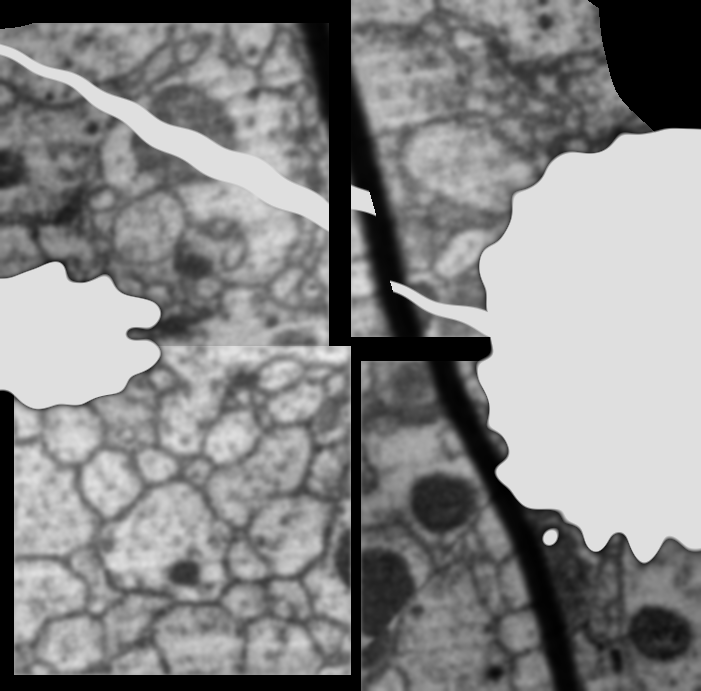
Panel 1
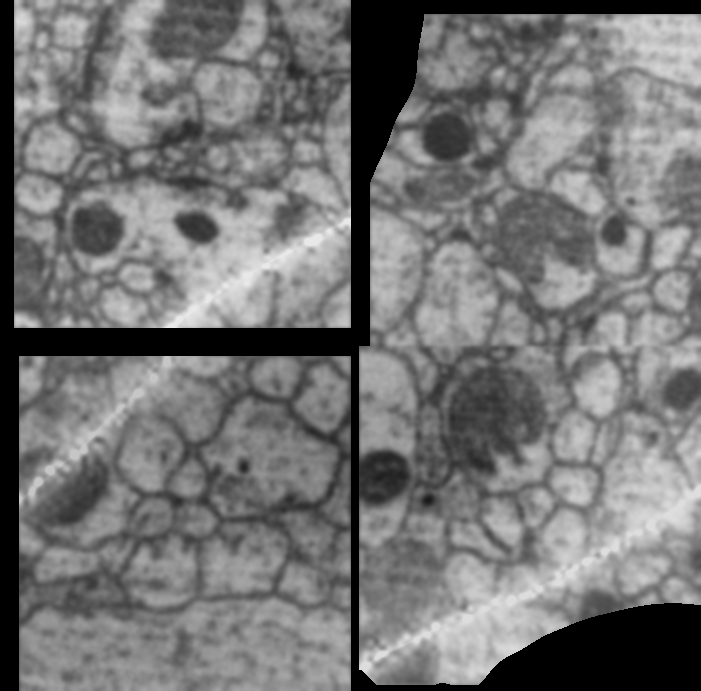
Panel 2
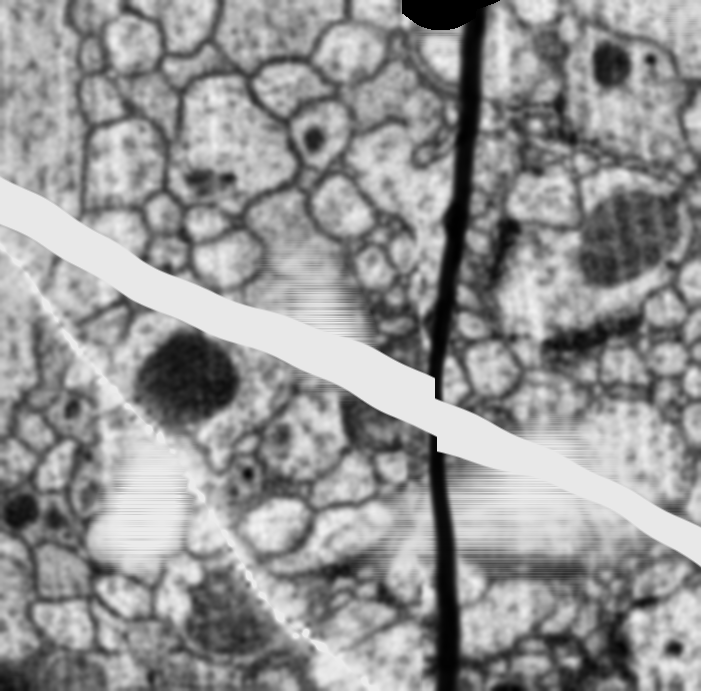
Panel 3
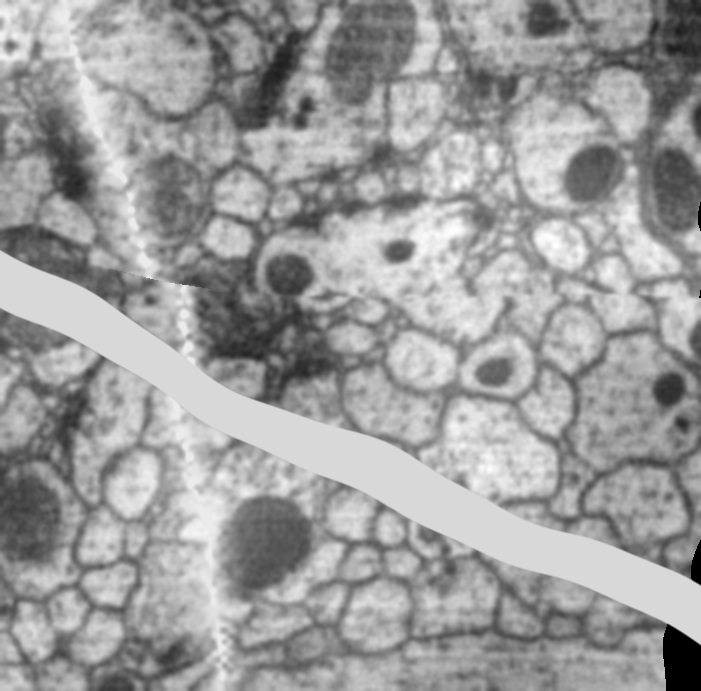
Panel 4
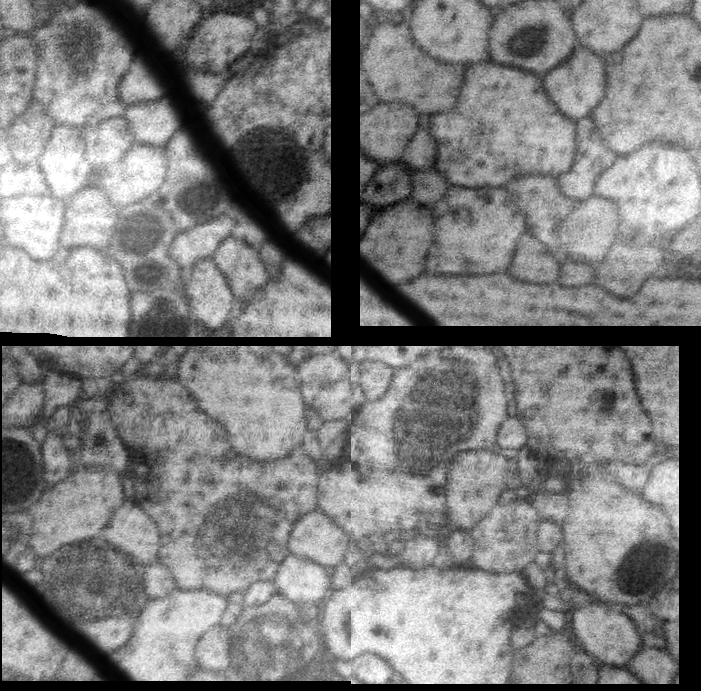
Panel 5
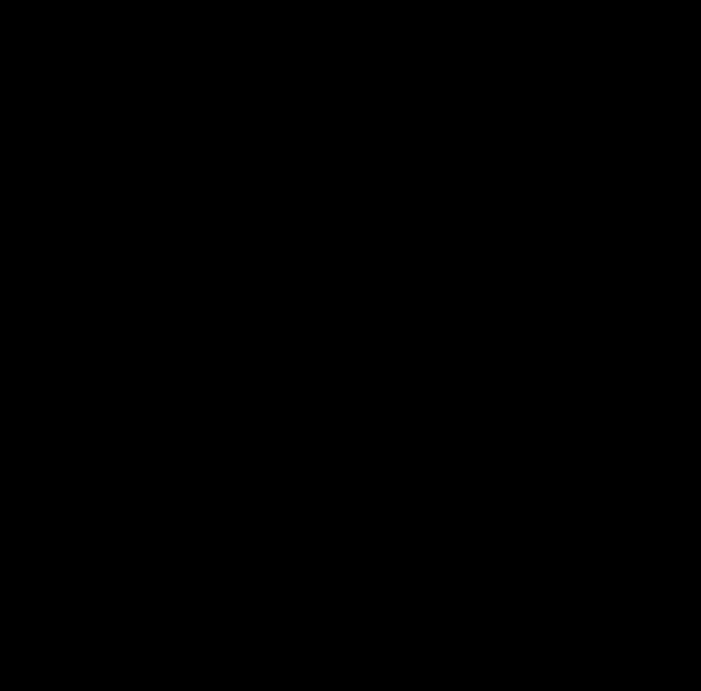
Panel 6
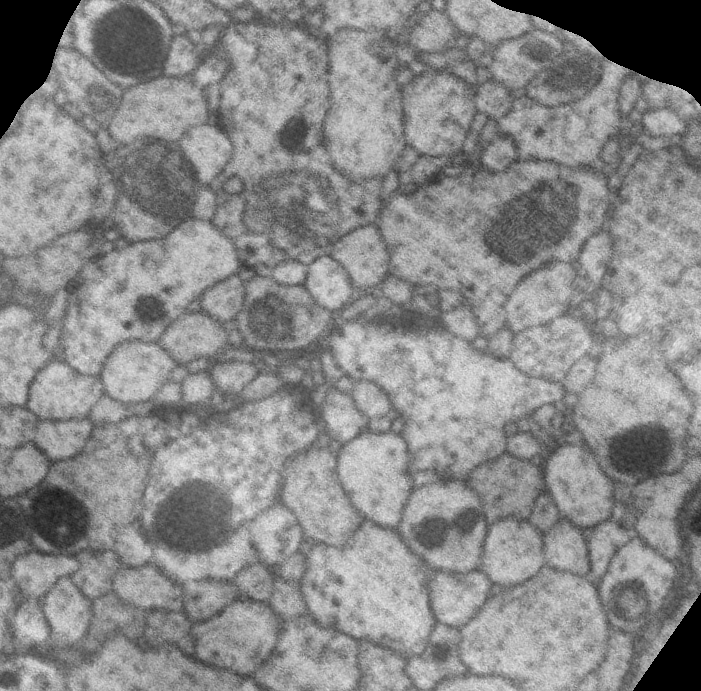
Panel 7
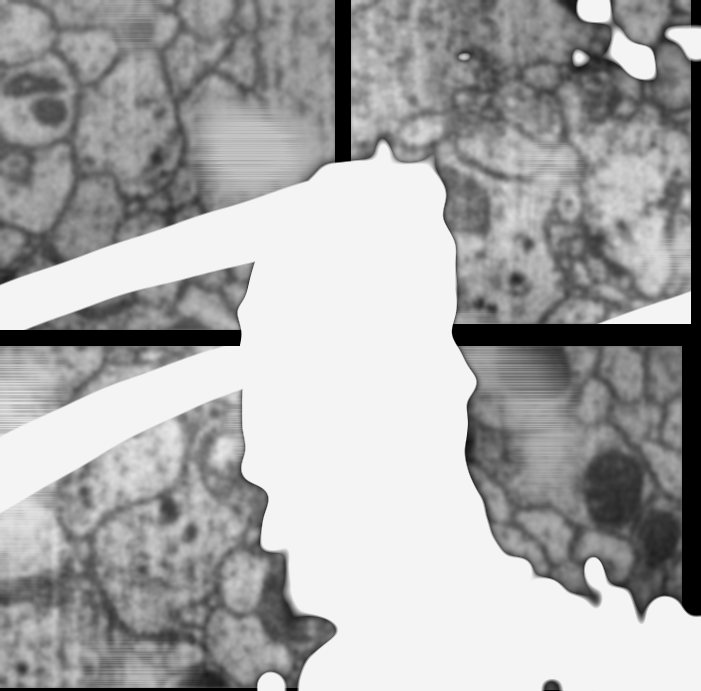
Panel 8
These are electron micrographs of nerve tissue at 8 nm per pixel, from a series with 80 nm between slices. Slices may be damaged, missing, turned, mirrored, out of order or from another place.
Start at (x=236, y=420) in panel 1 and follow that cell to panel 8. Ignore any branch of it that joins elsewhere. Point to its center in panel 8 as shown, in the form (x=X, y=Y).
(x=35, y=205)

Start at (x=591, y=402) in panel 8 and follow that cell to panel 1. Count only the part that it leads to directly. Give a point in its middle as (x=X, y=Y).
(x=390, y=684)

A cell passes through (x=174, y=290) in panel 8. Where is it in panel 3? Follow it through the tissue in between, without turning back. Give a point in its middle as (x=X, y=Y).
(x=223, y=263)

